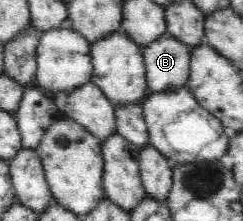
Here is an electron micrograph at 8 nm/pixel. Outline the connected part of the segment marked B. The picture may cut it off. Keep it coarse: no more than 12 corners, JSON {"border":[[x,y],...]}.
{"border":[[166,32],[142,47],[148,93],[185,84],[188,46]]}

